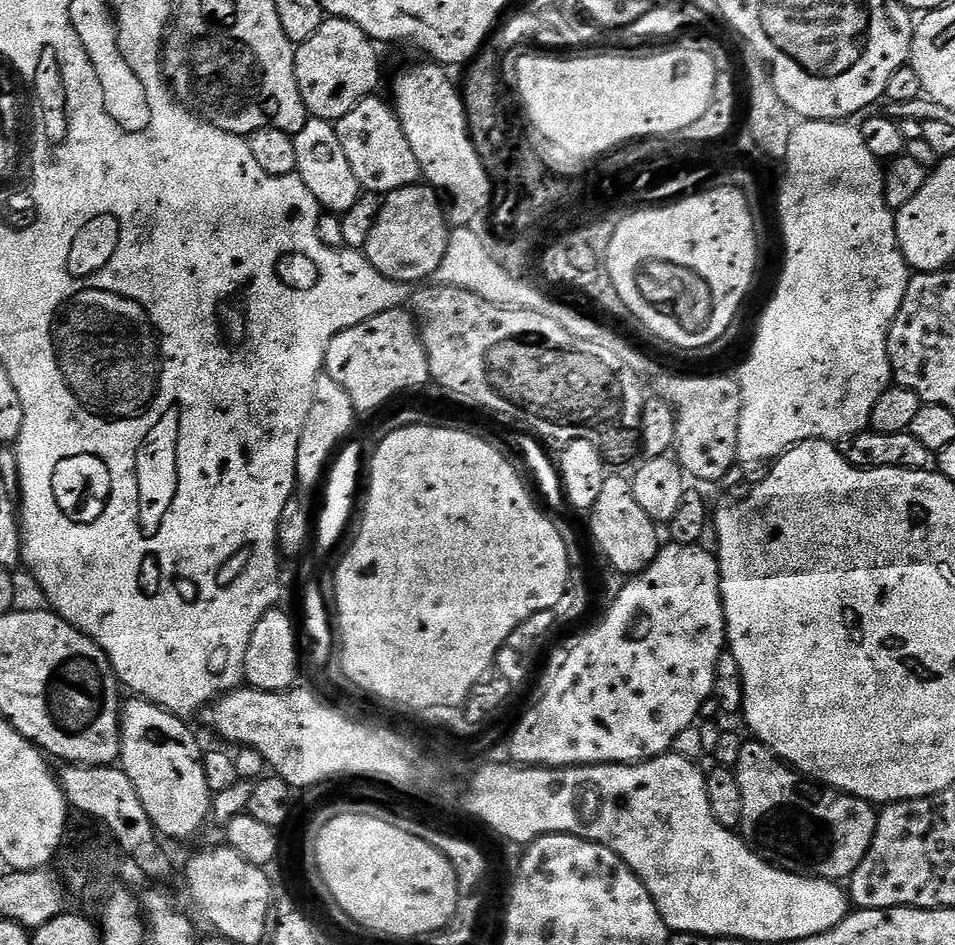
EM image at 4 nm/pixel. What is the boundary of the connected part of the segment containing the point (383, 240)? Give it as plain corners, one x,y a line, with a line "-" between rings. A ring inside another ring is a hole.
424,182
399,188
383,197
374,230
370,230
370,238
362,250
378,274
409,286
419,285
424,282
419,280
427,276
435,277
438,266
442,266
450,235
450,221
440,200
441,193

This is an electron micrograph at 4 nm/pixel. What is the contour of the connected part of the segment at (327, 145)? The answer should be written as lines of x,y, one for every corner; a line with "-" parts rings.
310,118
300,132
292,136
294,151
298,158
295,175
306,182
306,190
318,201
325,213
343,214
358,202
362,189
346,153
342,150
342,142
338,142
336,125
331,120

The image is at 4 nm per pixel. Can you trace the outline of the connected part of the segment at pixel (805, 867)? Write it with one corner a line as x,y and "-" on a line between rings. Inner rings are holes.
749,739
742,746
735,769
738,786
742,786
742,822
740,828
748,845
766,863
773,864
784,872
799,876
812,876
815,880
847,881
858,870
866,850
876,833
877,809
867,800
849,796
827,786
817,786
795,768
787,765
759,740

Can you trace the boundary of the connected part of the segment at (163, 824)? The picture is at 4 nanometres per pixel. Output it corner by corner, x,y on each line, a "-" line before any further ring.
132,698
120,713
119,767
134,782
146,814
161,837
188,840
200,832
212,810
213,792
206,786
202,747
181,717
148,700

